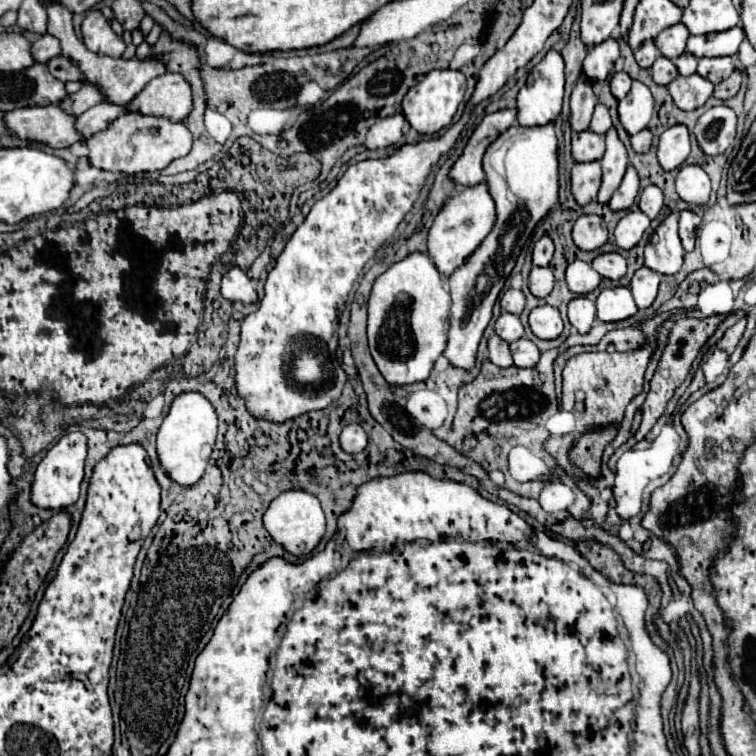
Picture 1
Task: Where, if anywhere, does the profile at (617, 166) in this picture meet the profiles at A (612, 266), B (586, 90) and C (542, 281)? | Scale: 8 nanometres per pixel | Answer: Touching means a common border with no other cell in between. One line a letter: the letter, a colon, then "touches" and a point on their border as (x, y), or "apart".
A: apart
B: apart
C: apart

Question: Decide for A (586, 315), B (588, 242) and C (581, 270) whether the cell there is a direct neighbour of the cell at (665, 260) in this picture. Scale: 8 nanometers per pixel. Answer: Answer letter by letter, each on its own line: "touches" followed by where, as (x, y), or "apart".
A: apart
B: apart
C: apart

